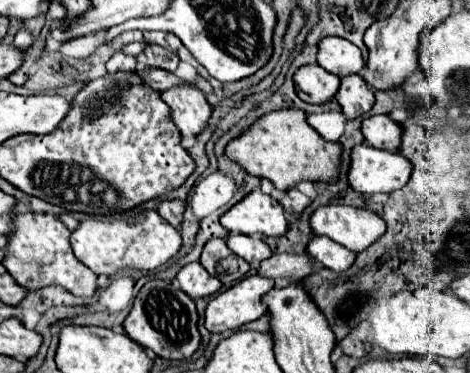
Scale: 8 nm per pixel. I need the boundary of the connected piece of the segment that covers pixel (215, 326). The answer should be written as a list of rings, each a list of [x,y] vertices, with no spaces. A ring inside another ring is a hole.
[[[257,274],[243,278],[225,292],[219,292],[205,310],[205,328],[209,332],[227,332],[261,318],[267,312],[263,296],[273,288],[273,284],[273,280]]]

